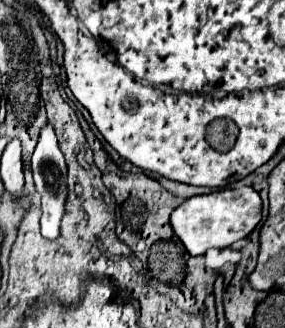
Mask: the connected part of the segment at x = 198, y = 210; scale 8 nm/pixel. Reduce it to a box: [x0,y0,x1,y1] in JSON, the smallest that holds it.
[171,187,261,257]

